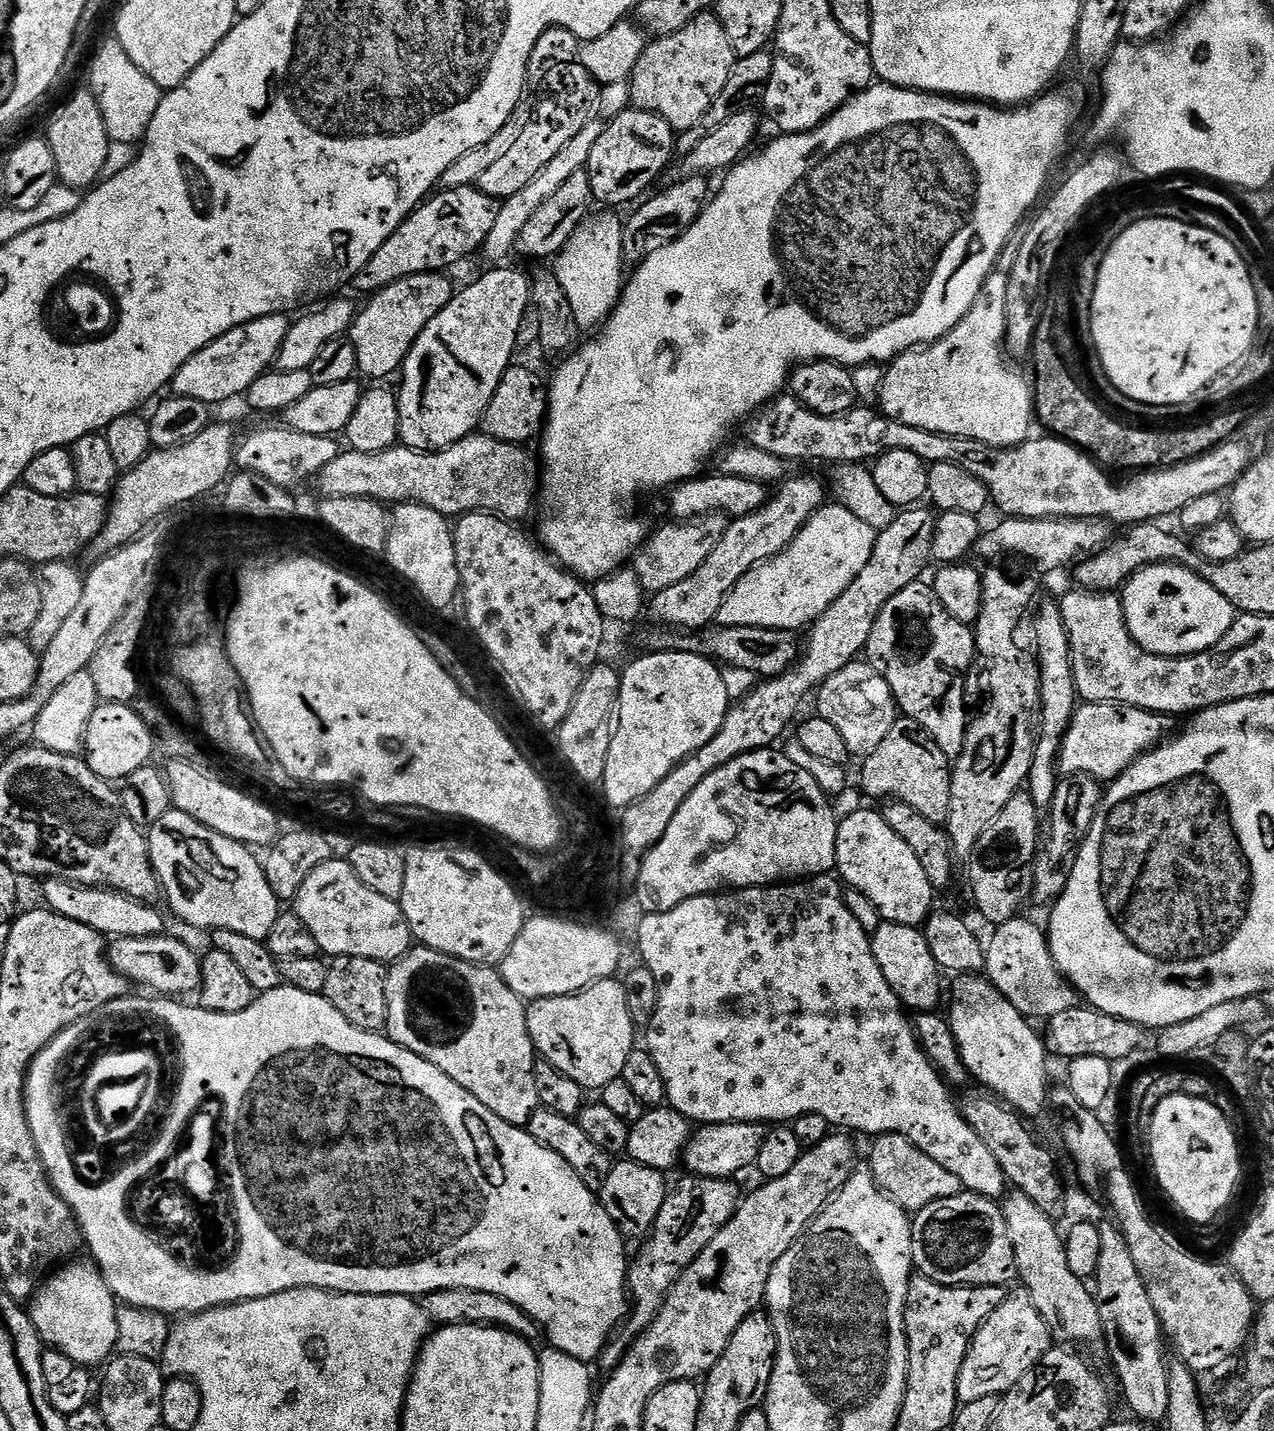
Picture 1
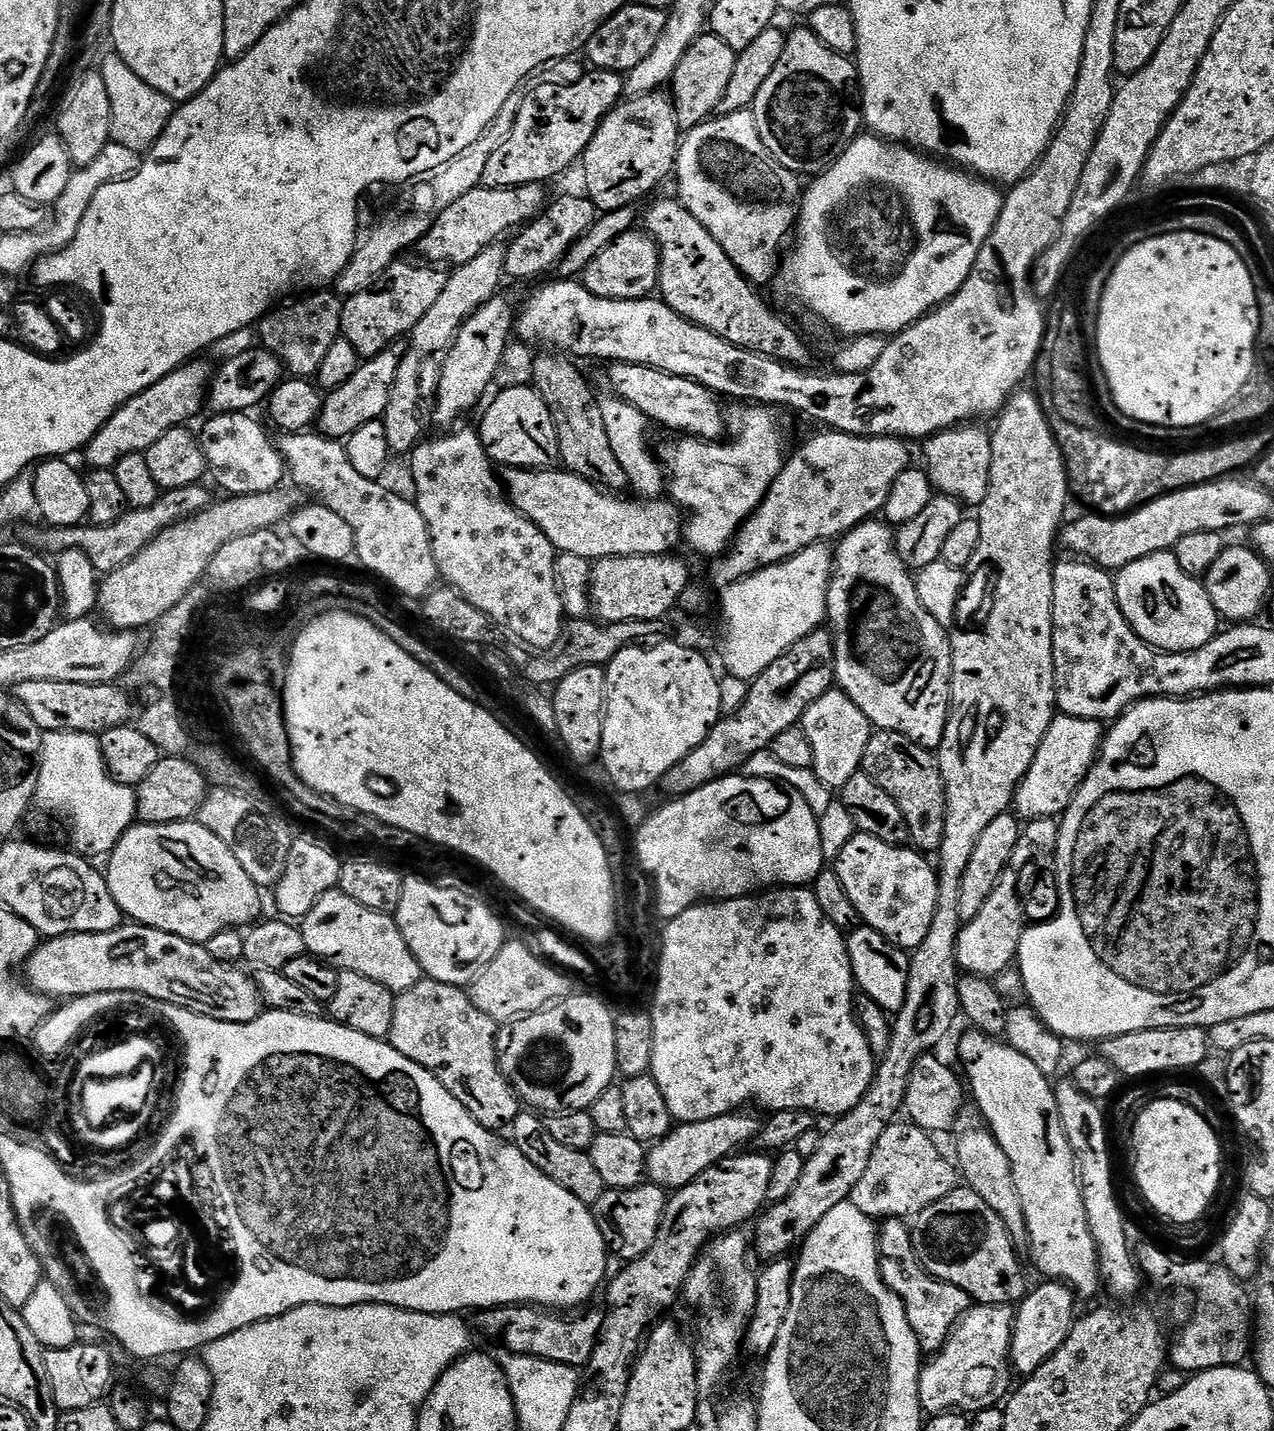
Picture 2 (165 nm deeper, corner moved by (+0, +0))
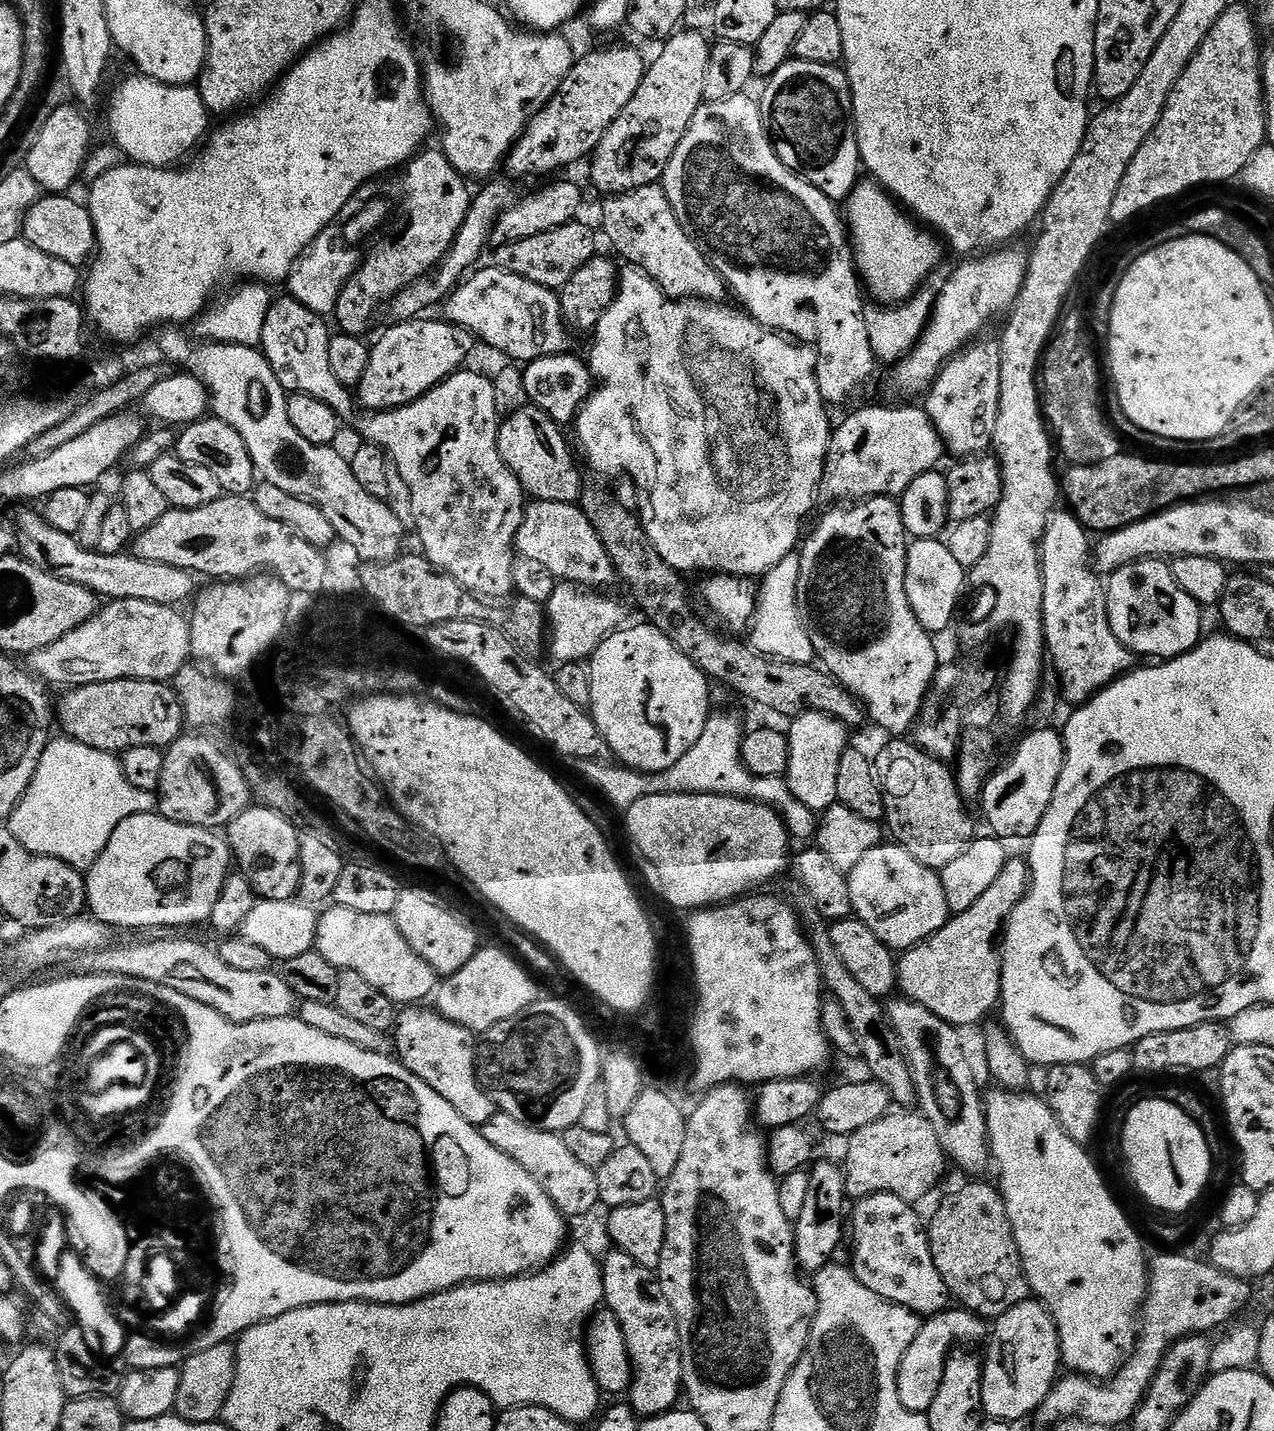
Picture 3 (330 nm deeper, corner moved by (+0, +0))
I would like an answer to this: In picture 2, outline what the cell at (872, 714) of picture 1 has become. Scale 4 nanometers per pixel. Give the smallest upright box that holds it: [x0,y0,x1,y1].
[802,690,874,788]

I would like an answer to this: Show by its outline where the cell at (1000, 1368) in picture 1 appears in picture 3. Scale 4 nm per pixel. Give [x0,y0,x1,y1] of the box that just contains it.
[898,1306,989,1414]

